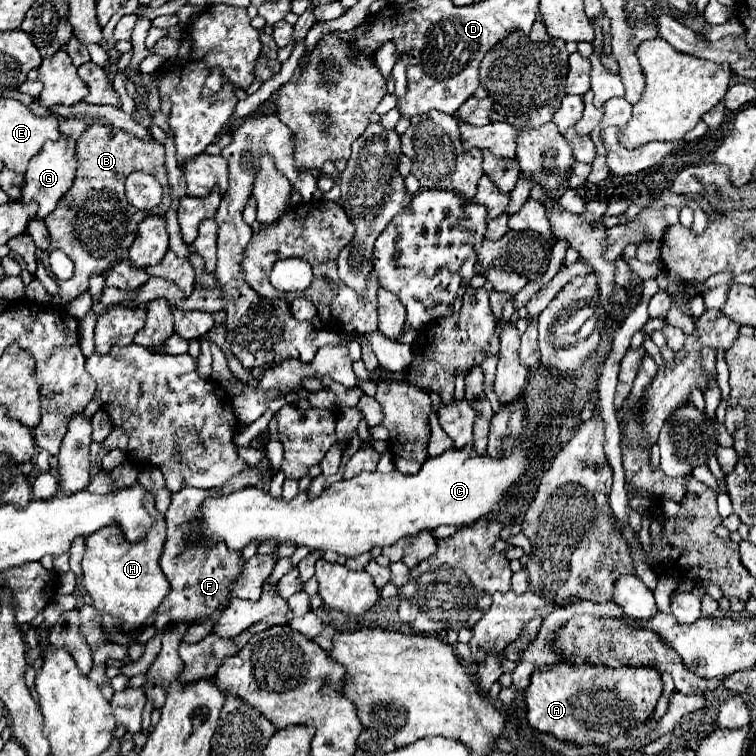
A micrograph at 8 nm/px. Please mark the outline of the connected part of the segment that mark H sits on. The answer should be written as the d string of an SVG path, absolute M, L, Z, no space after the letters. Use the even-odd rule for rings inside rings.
M151 498L143 500L143 506L153 516L155 524L149 534L137 542L125 540L117 524L105 526L85 538L83 558L83 584L87 594L93 598L93 606L99 614L111 614L123 620L123 630L137 630L165 600L169 594L169 582L159 568L159 558L165 546L165 518L157 512Z

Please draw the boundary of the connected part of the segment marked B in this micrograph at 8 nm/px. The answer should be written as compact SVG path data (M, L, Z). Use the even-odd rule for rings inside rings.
M93 124L77 141L76 152L79 154L79 168L75 184L61 198L57 208L45 218L51 234L51 244L47 250L41 252L41 262L51 278L55 278L49 268L49 254L53 250L63 250L75 264L75 272L69 280L55 280L59 286L59 296L65 304L69 304L79 294L87 292L91 274L103 274L115 262L125 258L125 250L133 244L137 236L139 222L149 214L135 210L127 202L123 188L125 178L135 170L143 170L145 174L157 178L157 182L163 186L163 198L169 198L165 150L163 144L159 144L157 140L143 142L125 130Z

